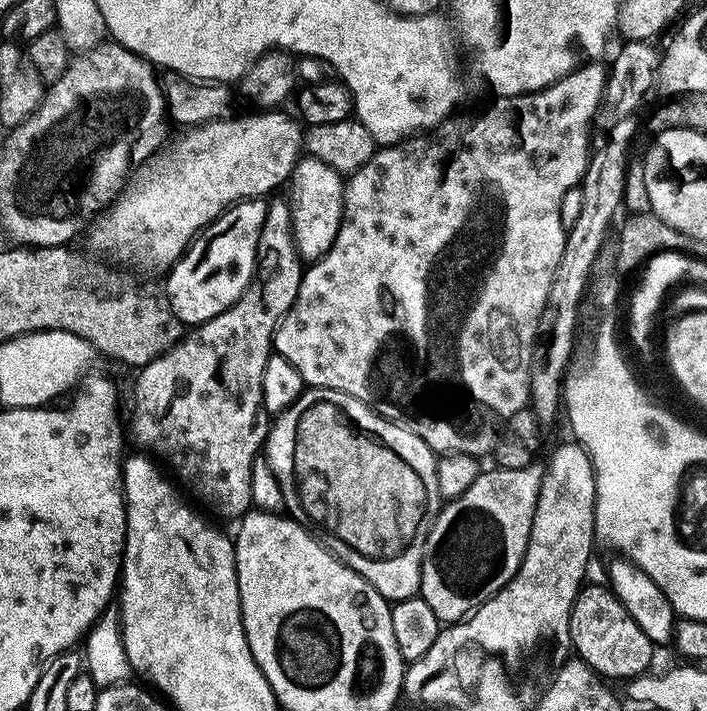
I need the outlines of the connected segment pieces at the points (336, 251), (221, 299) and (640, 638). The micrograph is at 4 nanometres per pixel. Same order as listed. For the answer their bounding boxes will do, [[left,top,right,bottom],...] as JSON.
[[274,62,610,458],[166,199,268,326],[571,589,656,682]]

